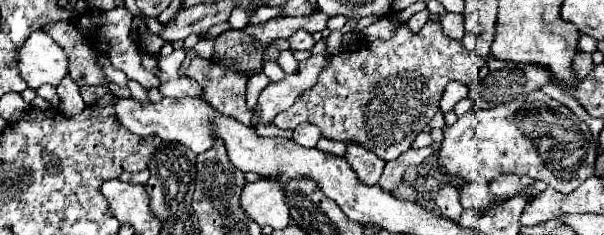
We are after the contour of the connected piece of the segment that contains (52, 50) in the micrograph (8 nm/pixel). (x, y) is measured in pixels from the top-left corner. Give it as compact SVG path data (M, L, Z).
M34 31L18 49L18 69L30 89L38 89L44 83L58 85L68 73L68 59L44 31Z

